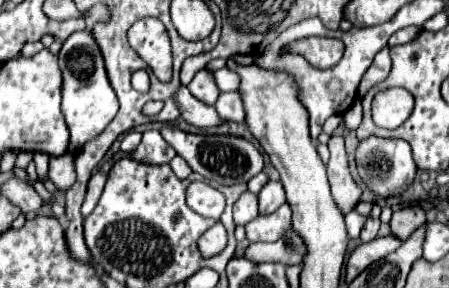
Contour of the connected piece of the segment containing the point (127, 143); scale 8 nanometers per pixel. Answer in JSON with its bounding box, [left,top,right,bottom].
[120,131,142,153]

